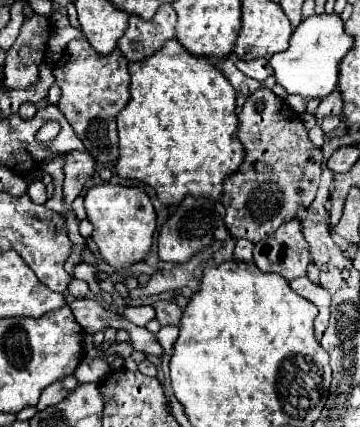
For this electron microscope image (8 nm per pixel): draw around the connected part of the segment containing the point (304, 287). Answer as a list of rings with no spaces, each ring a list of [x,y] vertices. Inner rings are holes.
[[[307,277],[291,279],[289,285],[291,285],[291,289],[293,289],[297,295],[309,299],[309,301],[319,309],[319,315],[317,315],[317,319],[315,319],[315,337],[319,339],[319,337],[323,335],[325,327],[327,327],[327,321],[329,321],[329,303],[331,303],[329,293],[327,293],[321,285],[309,281]]]

